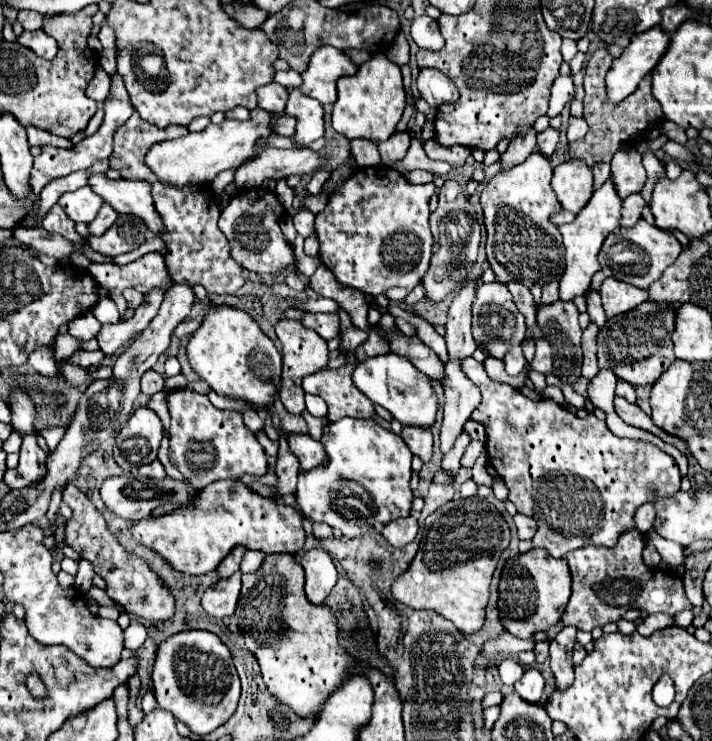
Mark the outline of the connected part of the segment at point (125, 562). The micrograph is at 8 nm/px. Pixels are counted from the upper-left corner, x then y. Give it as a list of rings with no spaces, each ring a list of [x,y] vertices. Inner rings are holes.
[[[74,484],[64,488],[62,500],[72,508],[72,518],[66,522],[64,528],[64,544],[74,548],[84,560],[92,562],[94,572],[106,580],[106,594],[122,604],[128,614],[136,618],[144,618],[150,622],[168,620],[174,616],[174,596],[170,588],[162,582],[162,578],[150,570],[150,566],[136,554],[128,552],[116,536],[108,530],[108,522],[104,516],[94,508],[94,504],[80,492]]]

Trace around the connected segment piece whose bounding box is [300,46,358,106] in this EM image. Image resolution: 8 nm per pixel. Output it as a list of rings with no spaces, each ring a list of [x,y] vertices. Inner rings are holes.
[[[332,46],[318,48],[312,58],[308,70],[302,74],[304,84],[300,90],[320,104],[334,104],[336,102],[336,82],[340,76],[354,76],[356,64],[342,52]]]

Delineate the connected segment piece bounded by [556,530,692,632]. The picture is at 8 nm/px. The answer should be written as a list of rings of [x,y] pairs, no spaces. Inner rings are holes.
[[[638,530],[622,534],[614,548],[584,546],[572,550],[566,560],[572,572],[572,596],[556,628],[574,626],[578,630],[590,632],[596,626],[618,622],[620,608],[642,610],[648,614],[678,614],[686,608],[692,608],[692,604],[684,596],[682,578],[676,572],[664,568],[648,568],[642,562],[642,534]]]

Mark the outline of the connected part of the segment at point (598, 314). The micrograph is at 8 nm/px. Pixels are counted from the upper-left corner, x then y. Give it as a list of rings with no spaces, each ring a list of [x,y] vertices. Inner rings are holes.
[[[592,292],[590,298],[588,298],[588,314],[592,318],[592,322],[598,326],[598,328],[604,328],[606,324],[606,314],[602,310],[602,302],[600,302],[600,294],[598,292]]]

